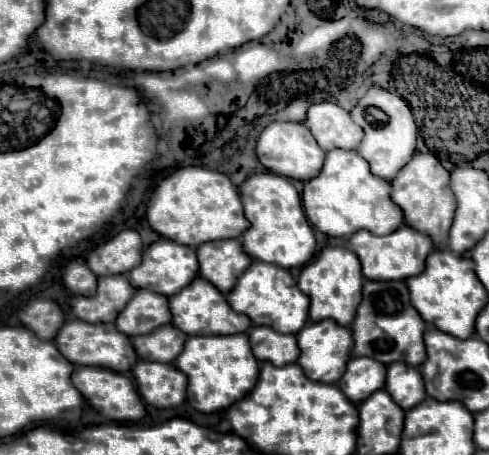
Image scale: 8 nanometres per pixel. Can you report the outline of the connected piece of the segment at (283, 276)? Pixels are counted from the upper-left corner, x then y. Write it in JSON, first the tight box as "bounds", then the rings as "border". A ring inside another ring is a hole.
{"bounds":[226,261,310,335],"border":[[[254,261],[240,277],[236,287],[226,295],[234,311],[244,313],[252,319],[254,325],[266,325],[280,333],[296,335],[308,321],[310,297],[298,289],[298,283],[292,279],[288,269],[282,269],[272,263]]]}

